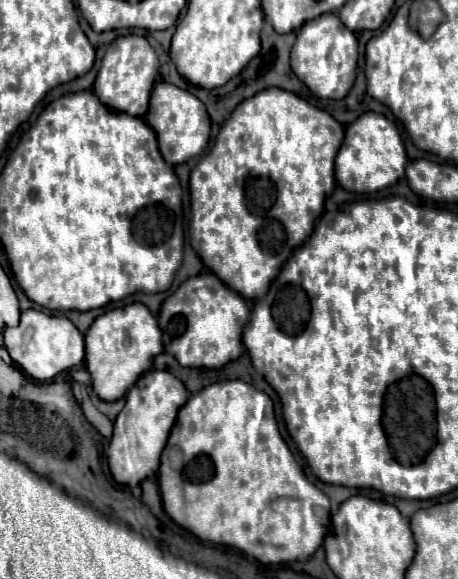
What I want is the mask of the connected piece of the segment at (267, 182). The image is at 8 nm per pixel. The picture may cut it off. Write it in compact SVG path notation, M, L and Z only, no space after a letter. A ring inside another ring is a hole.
M268 87L268 89L260 91L260 93L256 93L254 97L242 101L232 111L232 115L226 119L224 127L216 135L214 147L206 155L202 155L200 161L198 161L198 165L192 169L192 173L190 173L190 197L192 197L190 245L200 255L202 263L208 269L212 269L218 275L218 279L222 279L230 289L234 289L236 293L240 293L244 299L260 299L260 297L264 297L266 291L268 291L268 287L270 287L270 283L272 283L272 279L278 275L282 263L310 235L310 231L314 227L314 219L322 213L324 201L326 201L326 197L330 193L333 193L336 185L334 177L334 155L338 153L338 147L342 143L342 135L344 135L344 125L340 125L326 111L310 105L308 101L304 101L302 97L298 97L296 93L290 93L290 91L284 91L284 89L278 89L278 87Z

